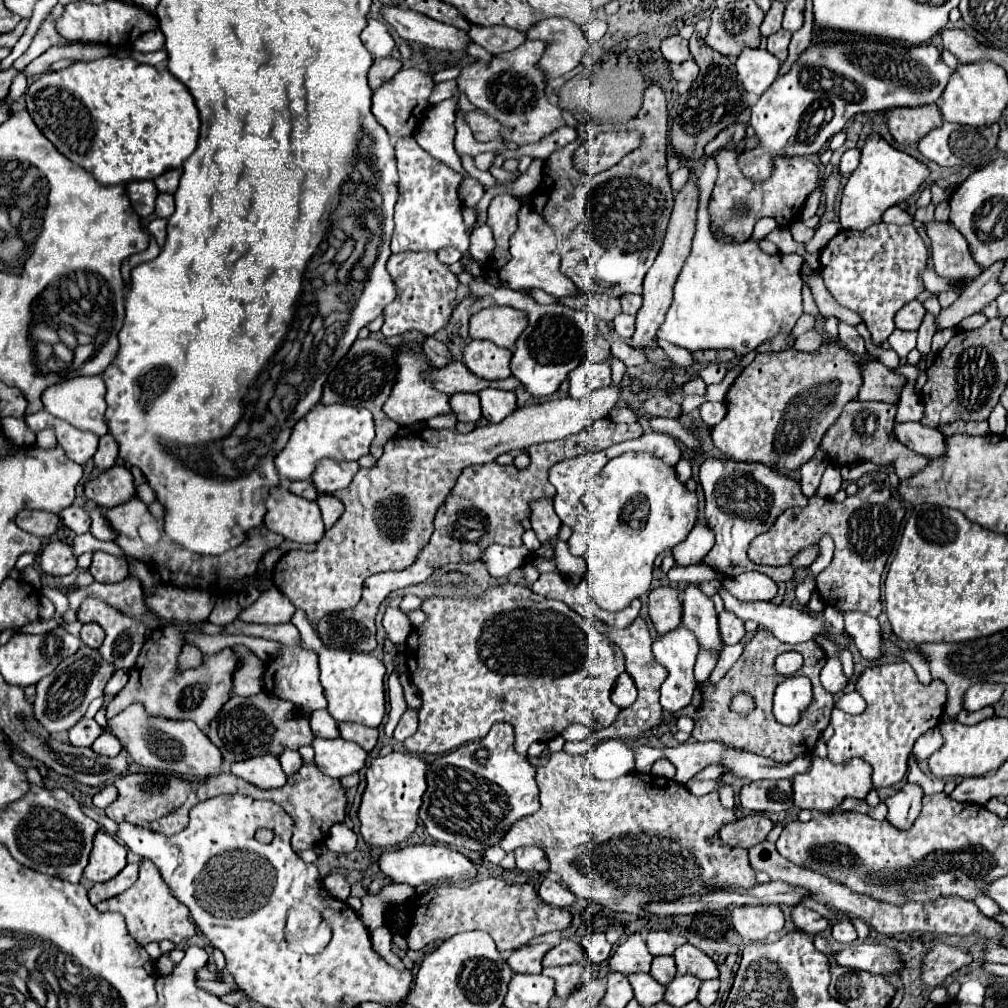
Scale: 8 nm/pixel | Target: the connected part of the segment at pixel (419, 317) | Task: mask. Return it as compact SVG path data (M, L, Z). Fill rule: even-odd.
M411 252L411 254L393 254L387 260L387 272L393 278L397 296L385 308L385 324L381 328L383 336L397 336L407 330L417 330L421 334L433 336L441 330L451 318L451 302L457 296L457 276L447 270L445 264L437 260L435 252Z

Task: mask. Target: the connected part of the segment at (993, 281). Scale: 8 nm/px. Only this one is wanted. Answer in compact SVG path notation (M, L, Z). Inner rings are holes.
M997 262L995 266L991 266L991 270L985 270L973 282L965 284L965 290L961 292L957 302L953 302L949 308L941 310L939 316L935 318L937 332L941 332L945 328L955 328L963 318L967 318L975 312L981 312L985 304L993 302L1003 292L1003 286L997 282L1003 266L1005 266L1005 262Z

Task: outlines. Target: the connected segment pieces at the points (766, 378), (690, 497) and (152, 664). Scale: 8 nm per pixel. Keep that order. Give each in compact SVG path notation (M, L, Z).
M825 340L813 352L799 352L795 348L789 348L781 352L757 354L727 392L725 404L729 412L717 426L711 428L713 444L721 450L721 454L733 460L763 462L781 474L793 474L803 466L803 462L813 458L825 430L835 424L843 406L849 400L857 398L857 392L863 384L861 366L873 360L875 356L871 354L857 356L847 352L843 346L837 344L837 340Z
M625 452L621 456L611 458L605 468L599 472L595 492L599 498L597 510L591 514L591 528L589 528L589 546L583 556L587 564L585 580L589 584L591 598L597 602L599 608L609 612L623 610L633 598L651 590L651 576L653 576L653 562L655 558L677 546L687 538L695 520L697 520L697 494L689 492L687 486L679 480L675 466L655 458L649 452Z
M195 624L183 628L157 628L151 632L149 640L137 658L137 664L129 670L127 686L107 704L107 718L125 710L131 702L141 702L149 714L159 714L165 718L187 718L193 720L201 730L207 730L209 722L217 716L223 704L233 692L233 672L239 668L239 656L233 648L223 648L217 654L203 656L203 666L177 672L177 658L185 646L185 634L199 632Z

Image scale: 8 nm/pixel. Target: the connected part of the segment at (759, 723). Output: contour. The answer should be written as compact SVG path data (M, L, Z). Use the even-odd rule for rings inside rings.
M759 630L745 646L743 654L739 656L739 660L729 668L729 672L719 680L719 682L699 682L693 694L693 700L687 708L679 710L673 714L673 718L681 718L681 716L689 716L695 722L693 728L693 738L699 742L705 740L717 740L723 742L731 748L737 750L745 750L745 752L753 752L757 756L765 756L765 758L775 758L775 762L793 762L797 756L807 756L813 752L815 742L819 740L821 732L827 728L829 720L831 720L831 710L833 710L833 694L827 692L821 682L819 682L819 672L825 666L827 656L823 652L821 646L817 644L799 644L799 646L787 646L783 642L779 642L771 630ZM795 650L799 654L803 654L805 664L803 668L797 672L797 676L807 676L813 684L813 700L811 704L803 710L801 720L793 726L785 726L779 724L773 716L773 694L777 684L781 684L785 680L785 676L781 676L775 670L775 658L783 652ZM735 694L749 694L755 700L755 708L747 714L743 712L733 712L731 706L731 698Z

